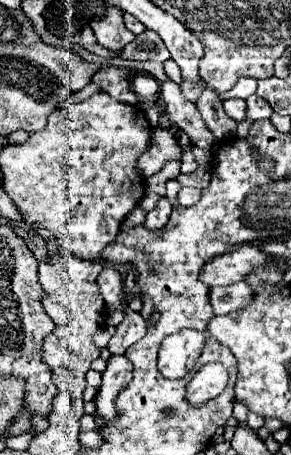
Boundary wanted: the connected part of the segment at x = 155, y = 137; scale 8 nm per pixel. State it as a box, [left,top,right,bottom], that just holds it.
[136,127,182,179]

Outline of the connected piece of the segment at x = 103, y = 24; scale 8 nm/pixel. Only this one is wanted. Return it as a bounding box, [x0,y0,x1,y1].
[92,7,136,51]

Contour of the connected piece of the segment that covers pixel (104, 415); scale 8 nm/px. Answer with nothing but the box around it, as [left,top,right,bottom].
[94,355,132,427]

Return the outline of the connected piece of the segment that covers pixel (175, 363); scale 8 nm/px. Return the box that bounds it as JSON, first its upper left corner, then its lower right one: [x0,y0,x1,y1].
[158,329,206,379]

